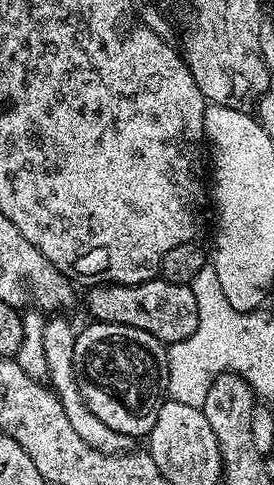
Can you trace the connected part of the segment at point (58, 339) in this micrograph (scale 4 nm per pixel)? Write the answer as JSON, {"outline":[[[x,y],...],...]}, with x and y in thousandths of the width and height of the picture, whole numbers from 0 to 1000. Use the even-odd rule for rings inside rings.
{"outline":[[[190,652],[161,666],[161,691],[153,693],[153,711],[168,718],[168,759],[175,761],[172,786],[204,814],[204,823],[226,833],[226,849],[241,849],[241,860],[255,864],[255,876],[270,880],[270,891],[285,891],[285,901],[307,913],[328,915],[376,936],[445,936],[489,920],[489,905],[467,895],[416,891],[416,882],[387,882],[343,849],[307,829],[303,816],[285,800],[285,784],[270,767],[270,709],[277,707],[277,689],[263,672],[245,664],[245,654]]]}

